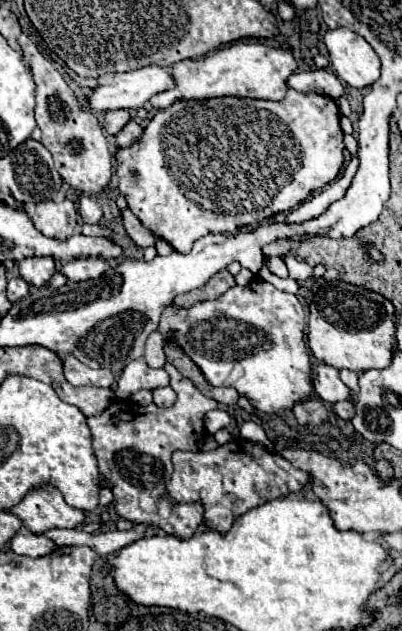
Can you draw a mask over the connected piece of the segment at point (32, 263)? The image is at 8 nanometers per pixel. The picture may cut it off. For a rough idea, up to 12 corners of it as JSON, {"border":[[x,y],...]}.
{"border":[[51,256],[19,262],[21,276],[41,288],[57,272]]}

